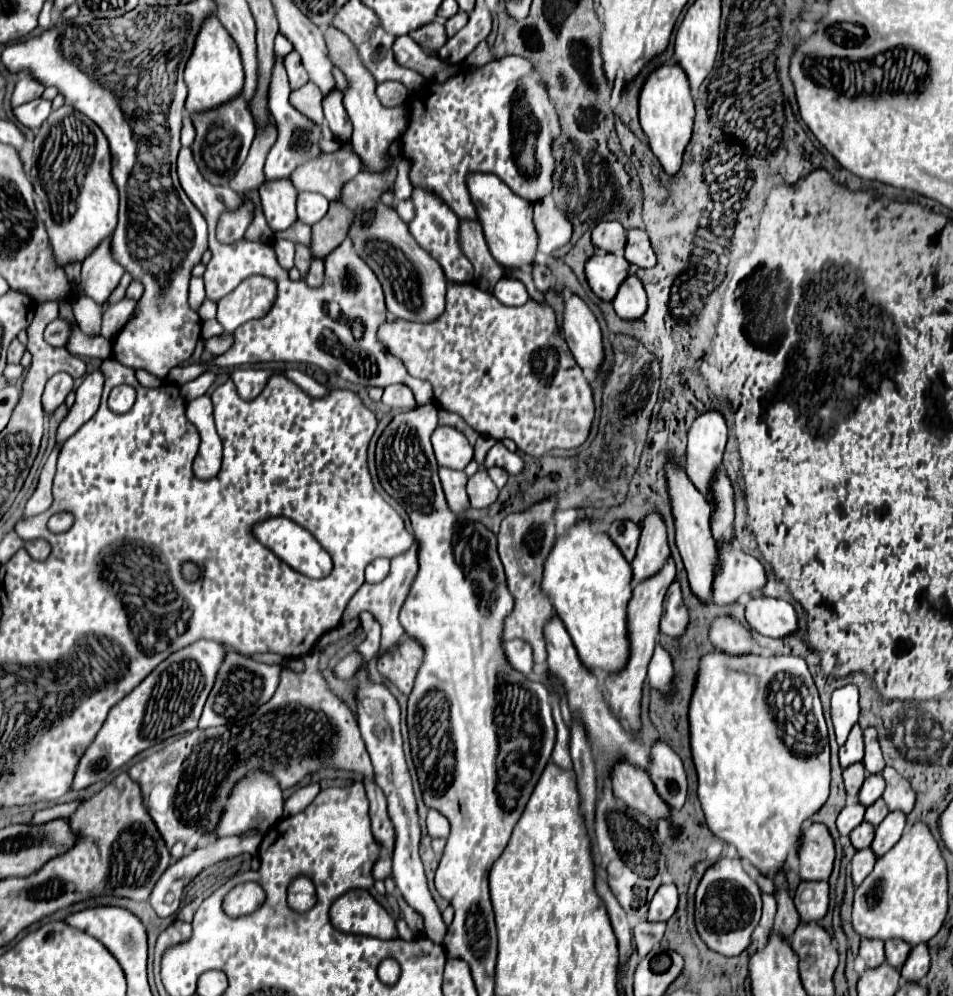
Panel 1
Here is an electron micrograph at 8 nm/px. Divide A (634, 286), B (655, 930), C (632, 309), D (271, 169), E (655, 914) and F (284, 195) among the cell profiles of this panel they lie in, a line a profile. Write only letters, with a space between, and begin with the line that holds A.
A C
B
D
E
F

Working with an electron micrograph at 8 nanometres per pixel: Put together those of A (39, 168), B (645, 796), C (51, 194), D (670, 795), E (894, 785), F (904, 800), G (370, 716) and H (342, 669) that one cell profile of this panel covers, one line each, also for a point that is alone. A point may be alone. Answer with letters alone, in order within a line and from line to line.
A C
B
D
E F
G
H

